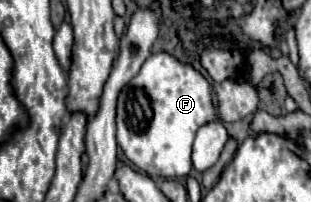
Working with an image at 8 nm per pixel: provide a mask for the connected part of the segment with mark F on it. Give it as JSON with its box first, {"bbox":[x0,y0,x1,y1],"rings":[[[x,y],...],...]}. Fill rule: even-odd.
{"bbox":[116,52,216,178],"rings":[[[168,52],[152,54],[144,64],[142,70],[122,88],[118,96],[118,116],[116,116],[116,138],[124,152],[124,156],[136,164],[140,170],[144,170],[152,178],[186,178],[192,172],[192,142],[198,128],[202,128],[208,122],[216,120],[216,108],[214,108],[214,96],[212,86],[206,80],[202,72],[192,68],[190,64],[184,64],[170,56]]]}

